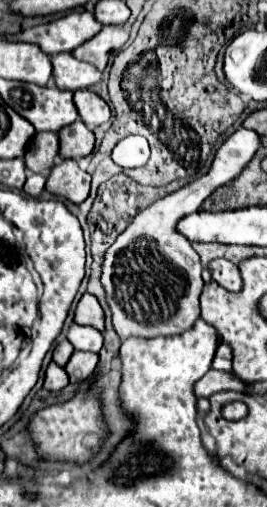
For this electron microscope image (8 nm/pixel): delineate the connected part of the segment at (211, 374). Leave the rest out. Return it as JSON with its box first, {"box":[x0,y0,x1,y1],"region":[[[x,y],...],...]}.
{"box":[195,370,247,398],"region":[[[209,370],[197,384],[195,384],[195,394],[201,398],[209,398],[215,392],[223,392],[223,390],[235,390],[241,392],[247,388],[247,382],[243,382],[239,376],[235,374],[227,374],[227,372],[219,372],[219,370]]]}

